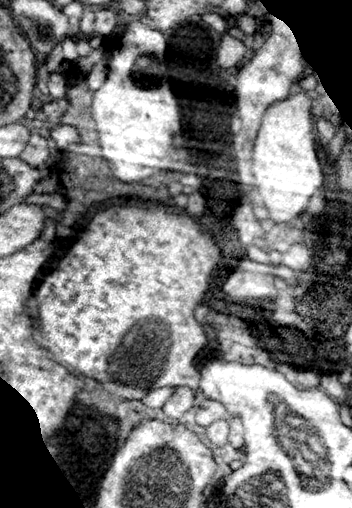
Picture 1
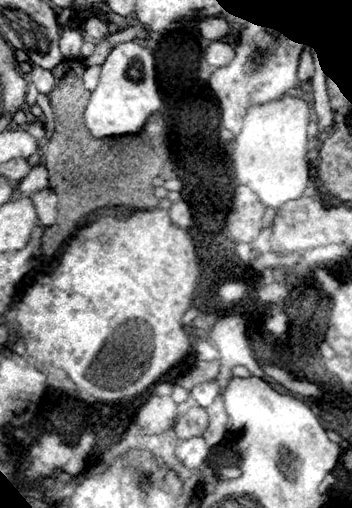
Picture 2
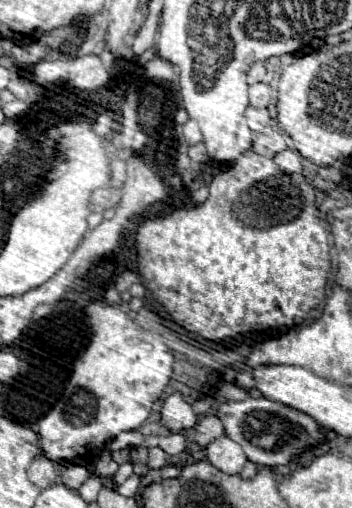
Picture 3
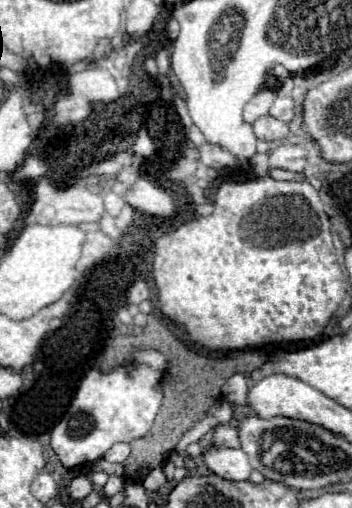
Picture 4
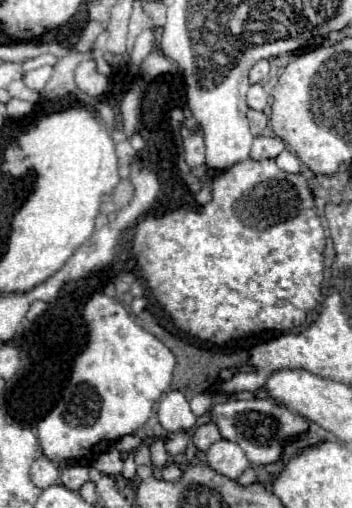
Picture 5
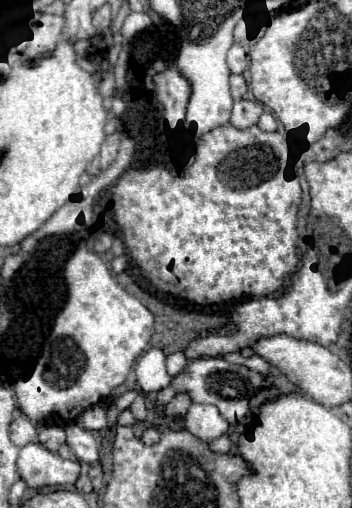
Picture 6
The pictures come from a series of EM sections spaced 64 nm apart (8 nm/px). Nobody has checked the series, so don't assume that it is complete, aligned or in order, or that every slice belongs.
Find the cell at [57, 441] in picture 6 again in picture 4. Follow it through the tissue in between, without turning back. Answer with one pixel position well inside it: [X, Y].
[80, 488]

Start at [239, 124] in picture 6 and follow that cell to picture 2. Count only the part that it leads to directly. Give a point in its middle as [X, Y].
[156, 414]

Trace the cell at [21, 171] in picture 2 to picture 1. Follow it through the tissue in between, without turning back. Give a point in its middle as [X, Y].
[35, 154]

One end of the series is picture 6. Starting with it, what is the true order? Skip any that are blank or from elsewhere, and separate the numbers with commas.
6, 5, 3, 1, 4, 2

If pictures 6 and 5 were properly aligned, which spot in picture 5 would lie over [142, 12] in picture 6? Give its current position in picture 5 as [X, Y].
[159, 53]

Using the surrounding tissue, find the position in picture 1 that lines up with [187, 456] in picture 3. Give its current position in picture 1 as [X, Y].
[33, 111]

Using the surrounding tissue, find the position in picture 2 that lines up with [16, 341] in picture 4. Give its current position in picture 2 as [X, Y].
[238, 94]

